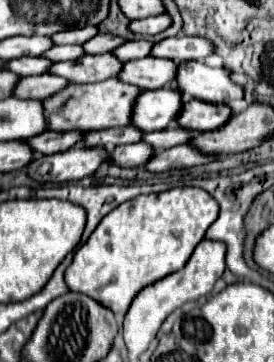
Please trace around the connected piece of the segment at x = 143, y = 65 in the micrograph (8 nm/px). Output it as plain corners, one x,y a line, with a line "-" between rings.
148,56
126,62
118,78
124,78
124,82
132,82
142,90
154,90
172,84
176,80
176,74
178,74
178,64
174,60

